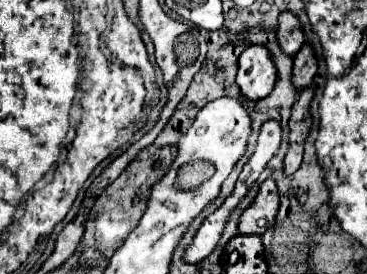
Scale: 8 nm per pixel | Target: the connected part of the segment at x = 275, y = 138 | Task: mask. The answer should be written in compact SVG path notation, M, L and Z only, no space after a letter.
M267 120L263 122L261 130L259 130L259 138L257 138L257 144L255 144L255 152L253 156L247 160L247 164L243 166L241 174L239 174L239 180L237 180L237 188L241 188L243 192L247 190L245 186L245 180L249 178L249 174L261 174L265 164L271 160L271 156L277 152L281 144L281 128L275 120Z

